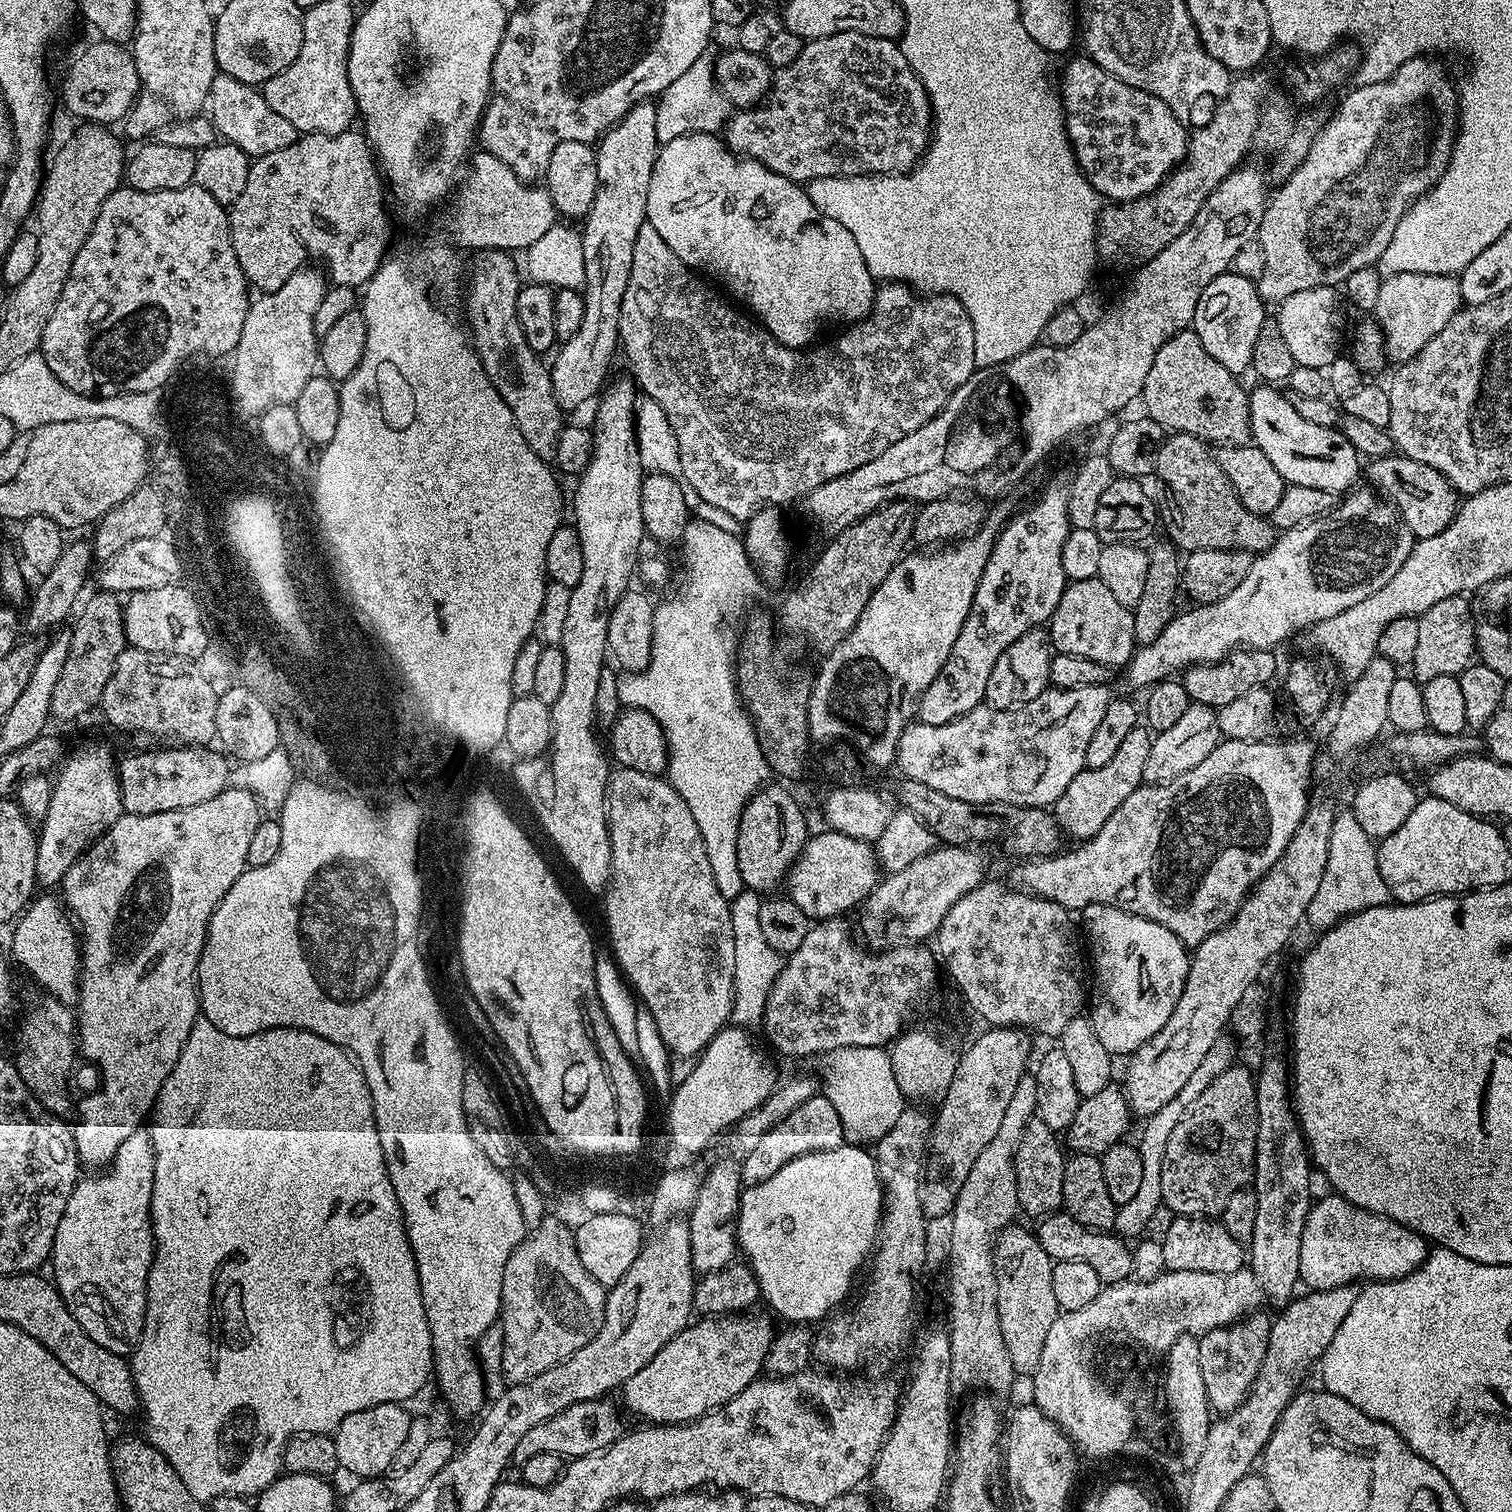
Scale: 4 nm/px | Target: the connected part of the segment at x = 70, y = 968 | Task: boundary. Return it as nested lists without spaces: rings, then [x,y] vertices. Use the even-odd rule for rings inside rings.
[[[52,894],[40,895],[25,907],[22,915],[15,921],[16,929],[12,932],[10,956],[44,987],[43,991],[47,995],[55,996],[57,1000],[72,1002],[77,999],[80,978],[78,932],[69,913],[57,897],[55,900]]]

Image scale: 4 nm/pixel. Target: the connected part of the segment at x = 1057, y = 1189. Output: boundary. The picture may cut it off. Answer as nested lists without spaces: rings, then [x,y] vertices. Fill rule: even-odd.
[[[1039,1118],[1029,1120],[1026,1130],[1022,1130],[1022,1138],[1016,1147],[1014,1158],[1014,1174],[1021,1213],[1029,1212],[1030,1215],[1036,1216],[1035,1218],[1043,1218],[1061,1211],[1064,1203],[1062,1178],[1065,1159],[1066,1152],[1062,1147],[1061,1137],[1052,1132],[1050,1126],[1046,1126],[1046,1122],[1042,1122]],[[1060,1144],[1062,1149],[1060,1149]]]

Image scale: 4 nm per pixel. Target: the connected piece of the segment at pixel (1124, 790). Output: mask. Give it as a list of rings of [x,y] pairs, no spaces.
[[[1137,726],[1130,730],[1129,736],[1122,741],[1122,747],[1110,762],[1106,762],[1106,766],[1084,767],[1074,782],[1066,786],[1062,798],[1058,798],[1054,805],[1056,825],[1065,837],[1073,836],[1076,842],[1090,840],[1095,832],[1106,826],[1110,814],[1114,814],[1114,810],[1118,810],[1118,806],[1122,806],[1122,802],[1126,802],[1126,798],[1144,784],[1144,767],[1153,739],[1153,733],[1147,727]]]

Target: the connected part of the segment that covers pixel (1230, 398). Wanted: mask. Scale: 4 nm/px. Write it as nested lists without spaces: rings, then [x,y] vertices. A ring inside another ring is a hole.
[[[1191,330],[1176,332],[1154,354],[1154,362],[1150,365],[1150,374],[1146,374],[1142,405],[1147,419],[1161,424],[1169,433],[1185,432],[1196,436],[1199,440],[1212,446],[1231,446],[1233,444],[1248,444],[1252,439],[1252,427],[1248,417],[1248,392],[1239,384],[1237,377],[1222,362],[1214,362],[1210,354],[1206,354],[1206,346],[1198,338],[1198,334]]]

